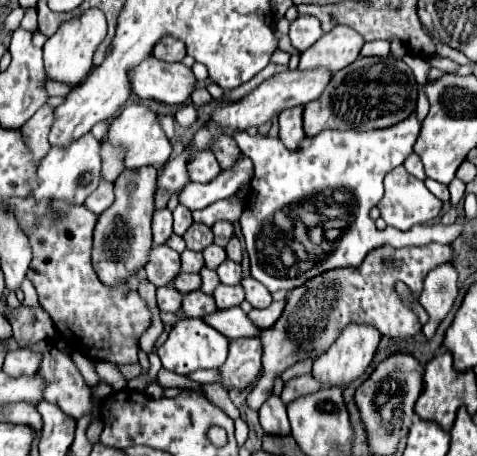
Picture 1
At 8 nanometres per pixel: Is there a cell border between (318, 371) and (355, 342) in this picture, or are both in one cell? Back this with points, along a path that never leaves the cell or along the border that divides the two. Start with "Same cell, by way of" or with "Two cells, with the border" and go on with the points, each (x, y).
Same cell, by way of (334, 355)

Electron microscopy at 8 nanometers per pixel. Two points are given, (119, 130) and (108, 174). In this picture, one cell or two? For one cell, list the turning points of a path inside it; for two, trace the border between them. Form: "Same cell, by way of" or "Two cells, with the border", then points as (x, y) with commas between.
Two cells, with the border (106, 137), (106, 141), (109, 141), (113, 146), (124, 149), (124, 169)

